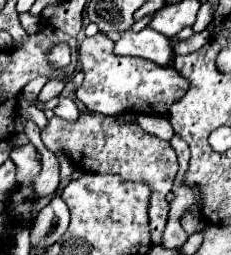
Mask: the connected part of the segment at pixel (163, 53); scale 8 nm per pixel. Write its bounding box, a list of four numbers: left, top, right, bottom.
[115,27,175,67]

